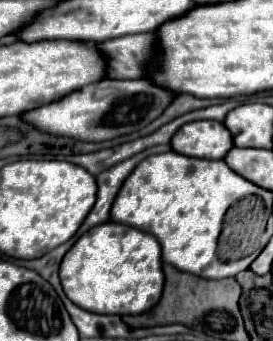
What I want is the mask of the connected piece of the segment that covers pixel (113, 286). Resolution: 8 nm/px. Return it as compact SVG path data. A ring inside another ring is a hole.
M105 222L85 232L65 254L59 270L65 296L81 306L93 308L99 314L143 314L151 310L163 292L161 246L151 234Z

